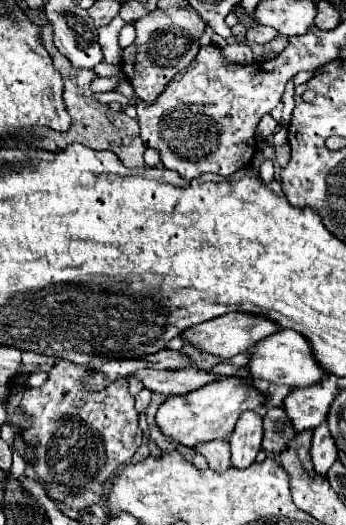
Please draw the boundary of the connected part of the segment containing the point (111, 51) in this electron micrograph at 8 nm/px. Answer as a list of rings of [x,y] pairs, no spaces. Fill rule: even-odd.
[[[120,16],[114,18],[106,28],[98,30],[100,36],[100,48],[104,54],[106,64],[120,64],[122,62],[122,48],[118,46],[118,32],[124,26],[124,20]]]

